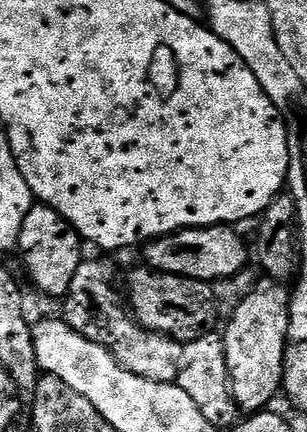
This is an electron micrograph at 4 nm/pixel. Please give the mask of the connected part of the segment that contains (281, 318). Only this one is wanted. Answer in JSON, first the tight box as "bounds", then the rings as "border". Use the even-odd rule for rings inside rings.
{"bounds":[223,278,291,414],"border":[[[268,278],[258,279],[257,284],[239,302],[237,308],[232,309],[229,325],[223,331],[225,341],[225,357],[227,358],[227,370],[229,371],[229,391],[233,394],[233,400],[237,403],[242,413],[252,414],[270,407],[269,404],[282,391],[281,379],[283,378],[283,358],[285,346],[289,340],[289,298],[291,292],[280,280]]]}

